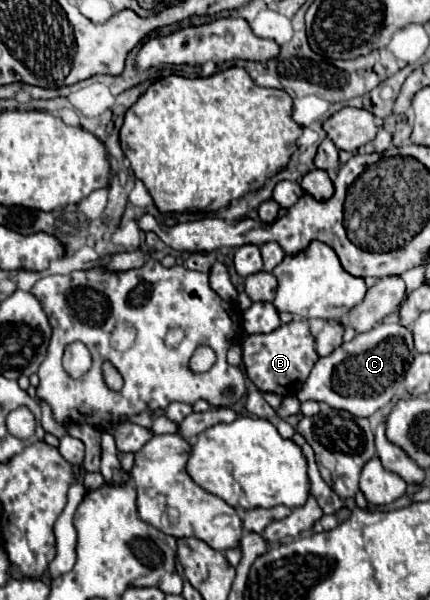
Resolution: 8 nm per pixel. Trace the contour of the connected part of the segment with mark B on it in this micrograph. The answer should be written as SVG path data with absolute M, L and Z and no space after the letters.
M292 319L286 325L280 325L276 331L268 335L250 335L242 343L244 365L250 381L264 393L276 395L296 395L310 375L314 363L318 361L318 353L314 347L314 337L310 333L306 319Z

